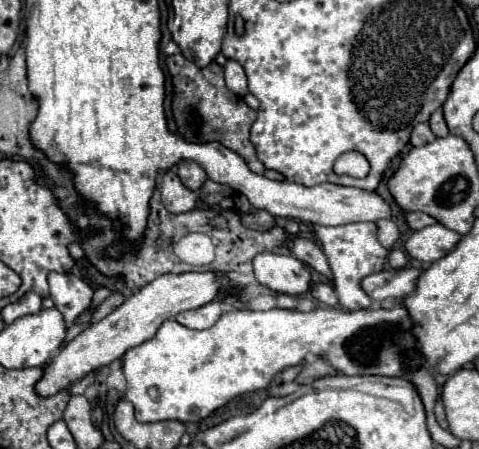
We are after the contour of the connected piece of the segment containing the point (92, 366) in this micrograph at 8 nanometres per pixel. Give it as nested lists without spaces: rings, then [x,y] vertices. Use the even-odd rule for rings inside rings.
[[[187,272],[179,276],[159,276],[151,284],[143,286],[141,290],[133,292],[131,298],[127,298],[119,308],[115,308],[109,316],[103,320],[91,324],[87,330],[83,330],[77,338],[73,338],[69,344],[65,344],[57,356],[53,356],[43,366],[43,376],[35,384],[35,392],[43,398],[53,396],[67,386],[79,382],[83,376],[87,376],[93,370],[99,370],[113,360],[121,358],[127,350],[151,340],[157,332],[157,328],[163,324],[163,320],[175,318],[183,310],[199,308],[207,302],[211,302],[219,290],[223,274],[213,272]]]

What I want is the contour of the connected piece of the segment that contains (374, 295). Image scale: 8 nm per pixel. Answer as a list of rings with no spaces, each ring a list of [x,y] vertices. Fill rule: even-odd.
[[[401,268],[401,270],[381,270],[375,274],[369,274],[361,280],[361,288],[367,292],[367,296],[375,302],[381,302],[385,298],[405,298],[415,290],[415,280],[421,274],[421,270],[413,268]]]

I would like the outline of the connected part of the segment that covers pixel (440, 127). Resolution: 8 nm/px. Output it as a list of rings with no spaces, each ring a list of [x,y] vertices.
[[[435,110],[435,112],[431,114],[431,118],[429,118],[429,126],[431,126],[433,134],[435,134],[435,136],[439,136],[439,138],[449,134],[449,130],[447,130],[447,124],[445,124],[445,120],[443,120],[443,112],[441,112],[441,110]]]

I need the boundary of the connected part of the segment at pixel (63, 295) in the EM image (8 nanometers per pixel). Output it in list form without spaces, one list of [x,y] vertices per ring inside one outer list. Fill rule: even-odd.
[[[51,272],[49,288],[51,288],[51,300],[55,302],[55,308],[63,314],[65,322],[69,324],[75,322],[85,310],[91,308],[93,288],[73,274]]]

